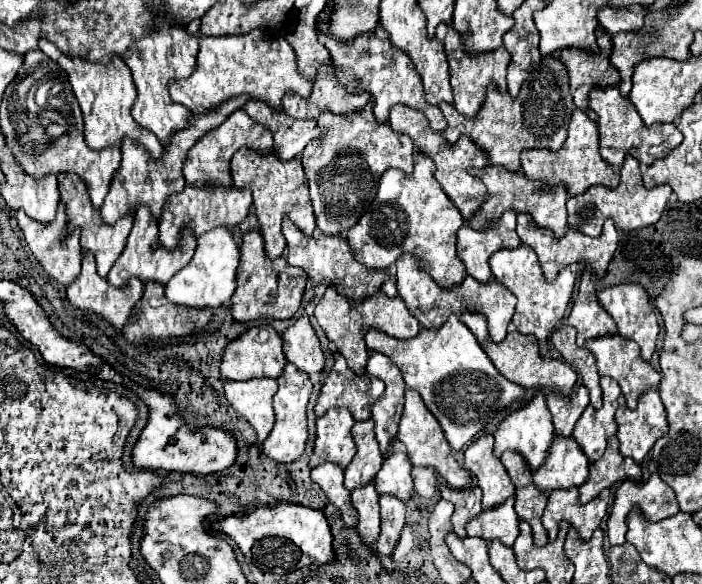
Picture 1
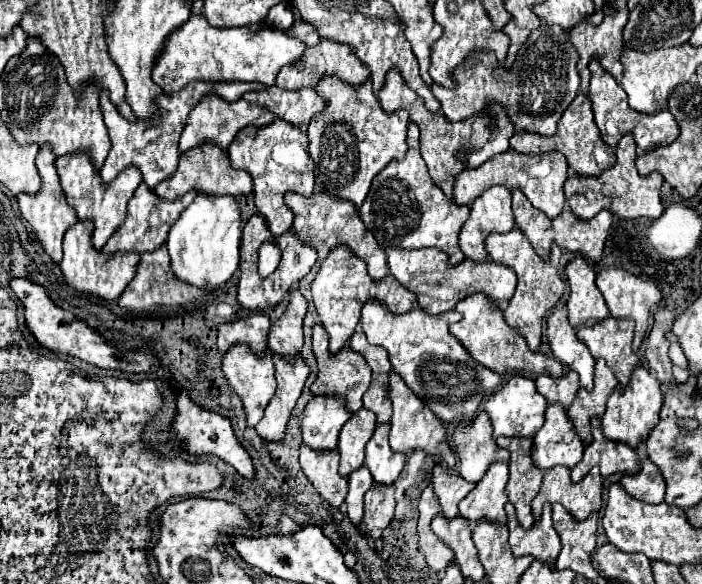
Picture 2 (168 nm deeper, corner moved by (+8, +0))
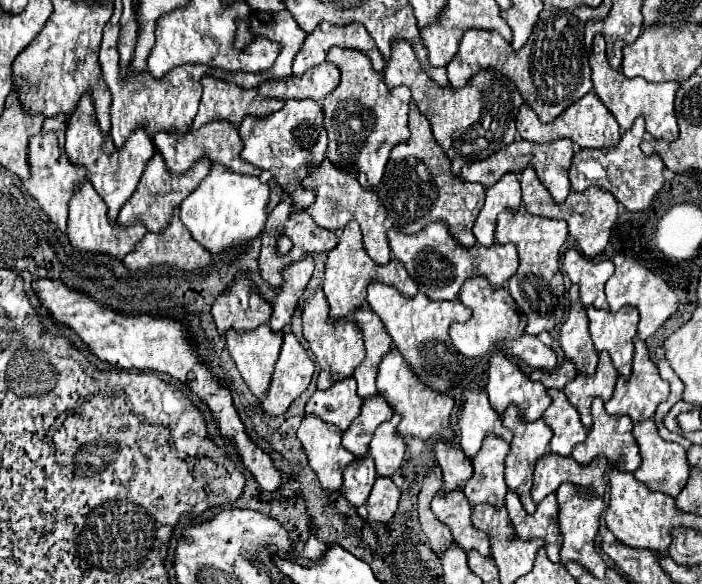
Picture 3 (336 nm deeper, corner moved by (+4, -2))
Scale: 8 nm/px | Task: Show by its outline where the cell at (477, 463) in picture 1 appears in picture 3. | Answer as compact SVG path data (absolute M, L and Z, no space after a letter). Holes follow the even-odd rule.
M464 390L462 402L464 404L458 418L460 446L470 460L474 460L474 456L480 452L488 434L500 436L510 444L510 432L502 426L502 420L498 420L500 416L490 406L486 390Z

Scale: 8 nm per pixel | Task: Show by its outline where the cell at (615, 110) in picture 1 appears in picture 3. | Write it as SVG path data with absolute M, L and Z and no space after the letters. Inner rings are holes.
M604 36L594 38L594 48L590 54L590 68L592 68L592 82L596 96L604 102L604 106L610 110L610 114L616 118L622 130L628 130L632 122L638 116L644 116L646 120L646 132L664 142L674 142L678 138L678 124L674 116L674 94L678 88L678 82L646 82L640 78L626 78L620 70L614 70L604 52Z

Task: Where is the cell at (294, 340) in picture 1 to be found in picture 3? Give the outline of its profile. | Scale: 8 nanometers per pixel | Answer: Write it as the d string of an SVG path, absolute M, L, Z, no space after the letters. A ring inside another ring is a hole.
M306 256L302 262L296 262L282 272L286 282L278 290L278 300L272 308L272 320L270 320L270 328L274 332L288 330L288 324L292 322L292 316L300 304L300 298L304 296L312 270L314 270L314 262L310 256Z

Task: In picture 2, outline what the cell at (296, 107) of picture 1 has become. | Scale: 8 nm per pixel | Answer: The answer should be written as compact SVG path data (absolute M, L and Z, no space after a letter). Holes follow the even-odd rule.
M322 38L318 46L306 48L304 54L302 54L302 58L298 58L296 62L284 66L284 68L278 72L276 86L282 88L282 90L300 90L302 86L316 86L318 80L320 80L324 74L338 76L338 78L342 78L344 82L352 82L354 86L358 86L358 84L366 82L366 78L370 76L370 70L368 70L368 66L362 66L360 58L356 58L356 52L354 52L350 46L344 46L344 44L340 44L340 42Z

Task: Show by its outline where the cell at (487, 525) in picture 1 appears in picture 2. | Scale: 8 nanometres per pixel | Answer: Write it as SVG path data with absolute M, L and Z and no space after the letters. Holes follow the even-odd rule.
M492 462L482 480L476 484L476 488L460 502L460 516L470 520L472 524L482 518L506 522L504 512L504 504L508 502L506 482L508 462Z

